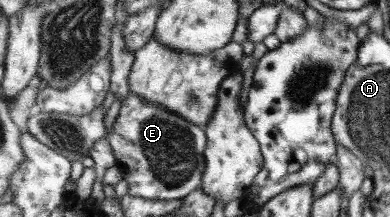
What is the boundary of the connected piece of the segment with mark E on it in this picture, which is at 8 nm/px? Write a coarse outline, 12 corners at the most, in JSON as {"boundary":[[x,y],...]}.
{"boundary":[[129,91],[107,141],[129,194],[200,189],[204,127]]}

